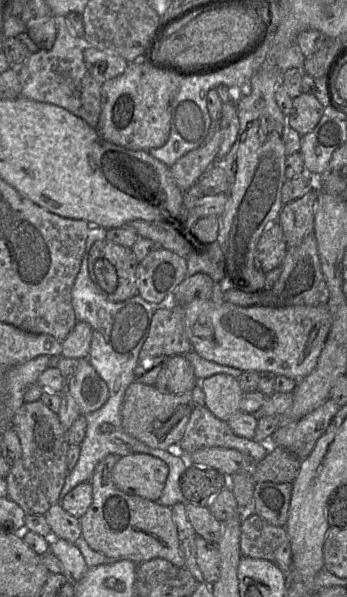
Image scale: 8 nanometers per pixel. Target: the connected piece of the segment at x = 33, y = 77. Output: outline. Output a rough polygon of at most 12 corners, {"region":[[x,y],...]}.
{"region":[[56,16],[49,50],[16,68],[21,94],[95,128],[101,87],[83,37]]}

